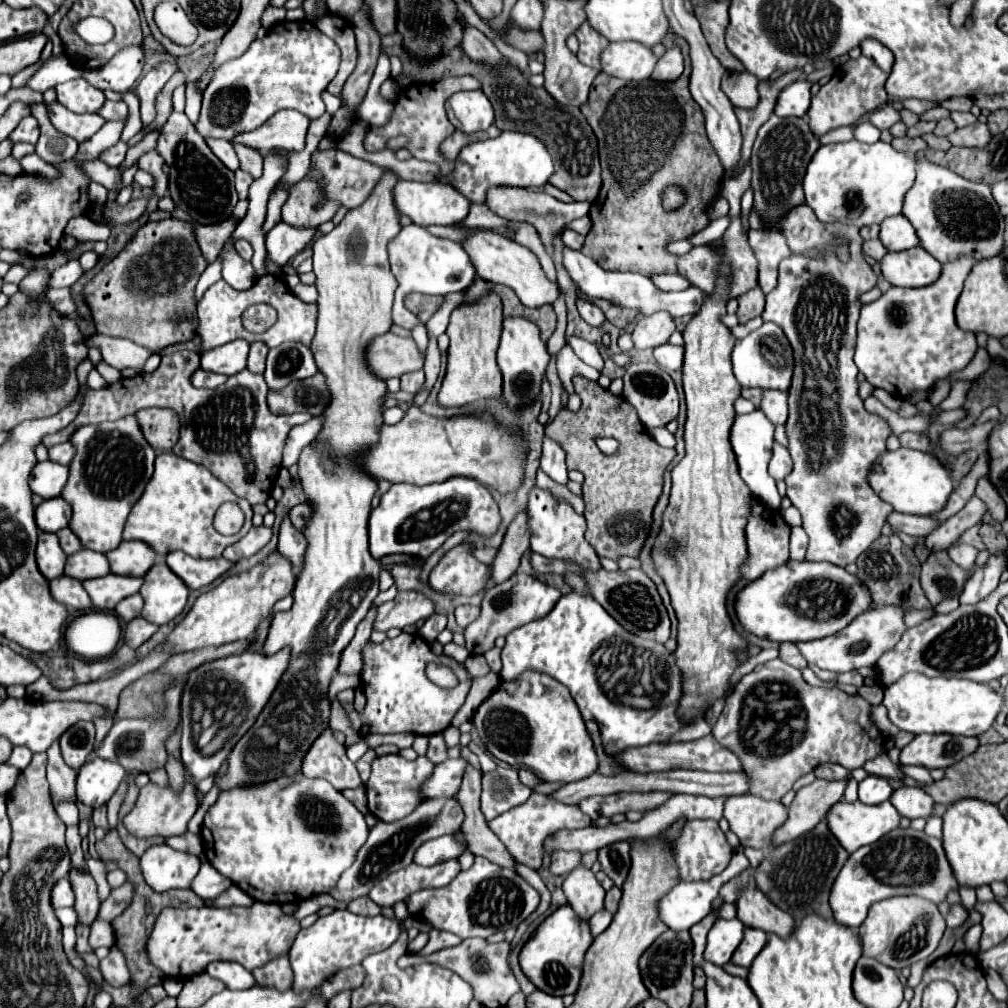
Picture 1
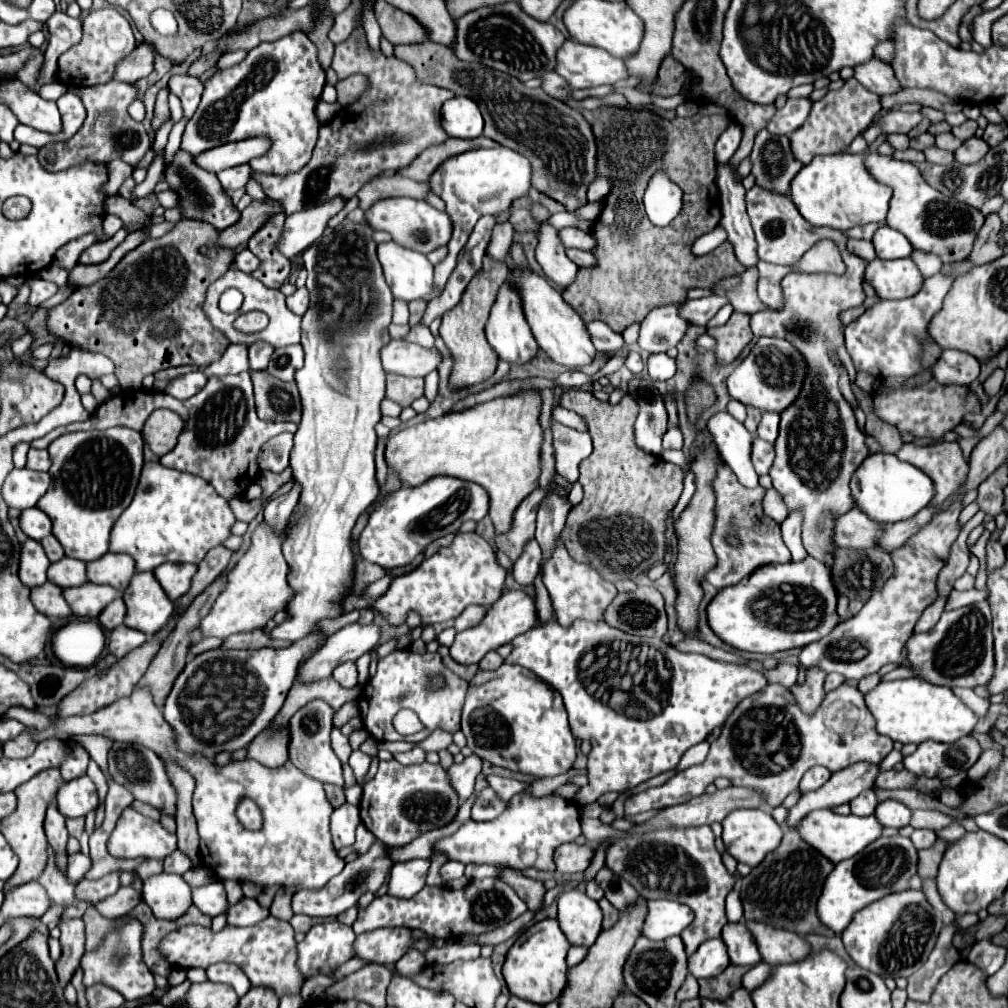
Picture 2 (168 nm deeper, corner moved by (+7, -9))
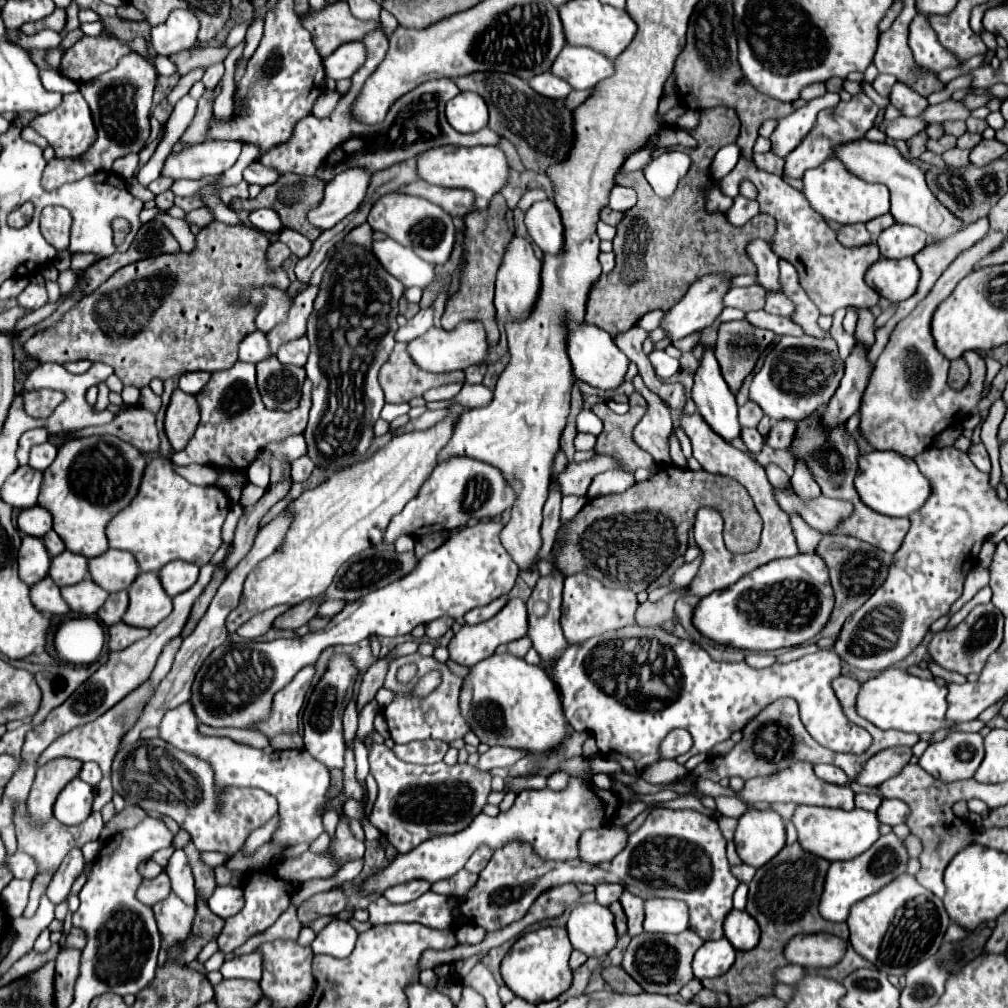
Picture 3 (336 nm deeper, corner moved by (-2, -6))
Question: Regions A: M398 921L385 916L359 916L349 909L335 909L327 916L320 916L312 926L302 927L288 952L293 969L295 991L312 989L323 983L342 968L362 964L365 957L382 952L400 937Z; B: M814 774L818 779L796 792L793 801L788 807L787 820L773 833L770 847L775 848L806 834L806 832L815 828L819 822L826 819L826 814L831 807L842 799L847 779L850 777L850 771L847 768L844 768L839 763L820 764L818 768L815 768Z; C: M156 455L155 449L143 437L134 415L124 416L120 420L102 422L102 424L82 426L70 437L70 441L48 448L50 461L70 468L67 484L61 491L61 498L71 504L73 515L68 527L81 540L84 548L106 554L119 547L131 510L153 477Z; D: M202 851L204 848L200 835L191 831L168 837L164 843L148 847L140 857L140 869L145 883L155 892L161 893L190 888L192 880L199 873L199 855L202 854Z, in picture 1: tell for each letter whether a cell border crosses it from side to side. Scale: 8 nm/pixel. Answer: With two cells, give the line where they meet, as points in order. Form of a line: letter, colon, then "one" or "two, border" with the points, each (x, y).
A: one
B: two, border (818, 779), (832, 780), (846, 779)
C: two, border (71, 441), (75, 452), (69, 466)
D: two, border (167, 841), (176, 850), (189, 851), (198, 857)

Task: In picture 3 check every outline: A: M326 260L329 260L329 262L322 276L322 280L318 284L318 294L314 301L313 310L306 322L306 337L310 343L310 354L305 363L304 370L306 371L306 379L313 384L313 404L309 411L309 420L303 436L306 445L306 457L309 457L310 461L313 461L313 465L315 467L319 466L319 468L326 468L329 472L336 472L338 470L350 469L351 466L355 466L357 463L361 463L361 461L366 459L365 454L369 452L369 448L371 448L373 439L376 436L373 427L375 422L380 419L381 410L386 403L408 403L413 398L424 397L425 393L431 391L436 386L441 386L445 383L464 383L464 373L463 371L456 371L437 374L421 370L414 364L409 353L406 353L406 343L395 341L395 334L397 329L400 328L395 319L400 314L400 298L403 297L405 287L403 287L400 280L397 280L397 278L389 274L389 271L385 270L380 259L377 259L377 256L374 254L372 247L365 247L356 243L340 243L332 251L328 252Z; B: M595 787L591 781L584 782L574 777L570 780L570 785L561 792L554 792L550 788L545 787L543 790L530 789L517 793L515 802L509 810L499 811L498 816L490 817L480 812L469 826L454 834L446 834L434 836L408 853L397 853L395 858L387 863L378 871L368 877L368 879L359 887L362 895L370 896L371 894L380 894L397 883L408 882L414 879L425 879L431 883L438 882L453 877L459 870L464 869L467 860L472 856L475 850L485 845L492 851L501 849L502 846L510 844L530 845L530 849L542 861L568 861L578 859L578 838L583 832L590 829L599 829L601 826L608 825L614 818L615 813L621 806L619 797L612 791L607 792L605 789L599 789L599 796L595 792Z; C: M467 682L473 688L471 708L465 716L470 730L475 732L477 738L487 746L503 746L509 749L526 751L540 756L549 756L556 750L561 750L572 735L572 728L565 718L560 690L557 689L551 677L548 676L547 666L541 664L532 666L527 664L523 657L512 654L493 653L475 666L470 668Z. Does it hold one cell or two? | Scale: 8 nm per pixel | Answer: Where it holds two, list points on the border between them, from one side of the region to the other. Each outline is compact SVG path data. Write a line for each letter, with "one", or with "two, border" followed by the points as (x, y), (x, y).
A: two, border (396, 342), (388, 358), (378, 371), (378, 381), (382, 388), (383, 399), (386, 402)
B: one
C: one

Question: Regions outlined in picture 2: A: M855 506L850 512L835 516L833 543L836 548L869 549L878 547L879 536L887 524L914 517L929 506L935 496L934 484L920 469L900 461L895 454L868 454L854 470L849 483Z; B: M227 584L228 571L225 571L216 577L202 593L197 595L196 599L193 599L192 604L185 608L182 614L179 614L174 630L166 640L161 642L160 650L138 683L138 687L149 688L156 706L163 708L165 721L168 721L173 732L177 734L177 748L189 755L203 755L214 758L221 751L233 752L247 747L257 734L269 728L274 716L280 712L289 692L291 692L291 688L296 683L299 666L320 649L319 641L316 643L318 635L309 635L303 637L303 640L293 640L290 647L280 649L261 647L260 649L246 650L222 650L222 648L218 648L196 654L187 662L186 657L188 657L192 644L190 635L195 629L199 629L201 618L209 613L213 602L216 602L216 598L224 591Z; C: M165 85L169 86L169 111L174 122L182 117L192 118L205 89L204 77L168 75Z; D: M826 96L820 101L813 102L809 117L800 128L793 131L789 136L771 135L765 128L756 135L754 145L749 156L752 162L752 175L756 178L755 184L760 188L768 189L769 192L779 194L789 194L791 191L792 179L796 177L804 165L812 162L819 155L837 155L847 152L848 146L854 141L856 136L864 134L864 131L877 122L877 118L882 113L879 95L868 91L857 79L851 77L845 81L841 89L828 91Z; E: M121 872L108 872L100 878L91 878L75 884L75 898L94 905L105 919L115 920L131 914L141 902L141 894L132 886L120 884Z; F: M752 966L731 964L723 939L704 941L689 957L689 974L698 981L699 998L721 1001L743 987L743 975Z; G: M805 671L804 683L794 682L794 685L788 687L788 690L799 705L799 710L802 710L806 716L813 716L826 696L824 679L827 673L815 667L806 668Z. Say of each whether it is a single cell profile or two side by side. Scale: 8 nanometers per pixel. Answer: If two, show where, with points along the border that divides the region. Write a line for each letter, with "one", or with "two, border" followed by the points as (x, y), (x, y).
A: two, border (855, 506), (857, 505), (874, 520), (881, 521), (885, 525)
B: two, border (187, 662), (173, 680), (162, 706)
C: two, border (171, 93), (173, 92), (179, 98), (183, 116)
D: two, border (789, 136), (791, 153), (802, 166)
E: two, border (120, 887), (107, 897), (94, 905)
F: two, border (731, 964), (728, 964), (715, 976), (697, 979)
G: one

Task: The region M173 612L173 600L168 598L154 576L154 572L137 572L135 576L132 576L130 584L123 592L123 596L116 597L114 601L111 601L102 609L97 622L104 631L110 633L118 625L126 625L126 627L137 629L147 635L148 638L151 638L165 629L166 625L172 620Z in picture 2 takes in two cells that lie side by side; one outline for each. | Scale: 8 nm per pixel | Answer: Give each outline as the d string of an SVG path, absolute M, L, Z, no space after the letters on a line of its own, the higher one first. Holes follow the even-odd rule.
M137 572L123 592L127 609L123 625L137 629L151 638L172 620L173 600L154 576L154 572Z
M123 596L116 597L114 601L111 601L111 603L108 603L108 605L102 609L99 618L97 618L97 622L104 631L111 633L115 627L123 625L125 616L127 616L127 609Z

